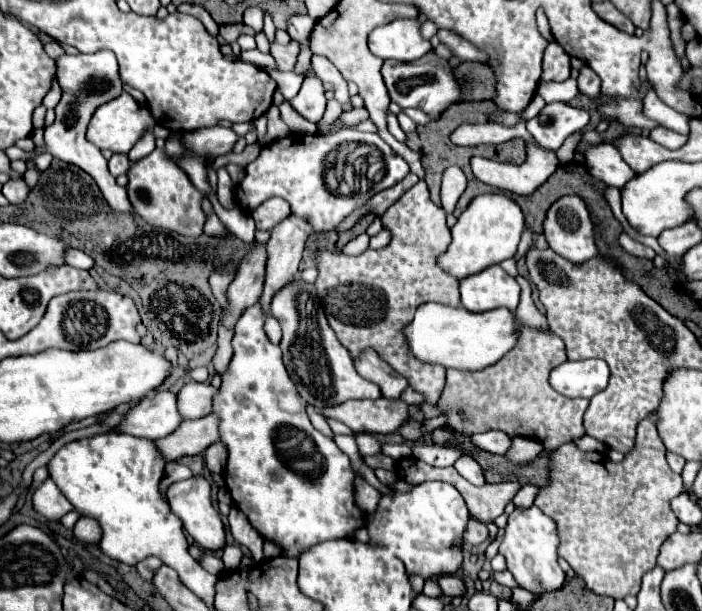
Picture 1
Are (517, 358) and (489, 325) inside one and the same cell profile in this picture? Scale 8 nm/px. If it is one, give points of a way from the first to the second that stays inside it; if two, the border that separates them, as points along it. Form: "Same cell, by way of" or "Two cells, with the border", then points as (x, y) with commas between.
Two cells, with the border (447, 370), (476, 372), (486, 370), (486, 367), (497, 363), (516, 344), (517, 329), (515, 322), (517, 320)

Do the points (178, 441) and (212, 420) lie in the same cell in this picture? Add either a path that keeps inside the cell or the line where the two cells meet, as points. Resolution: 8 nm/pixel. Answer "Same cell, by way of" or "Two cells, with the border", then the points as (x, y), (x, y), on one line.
Same cell, by way of (195, 429)

